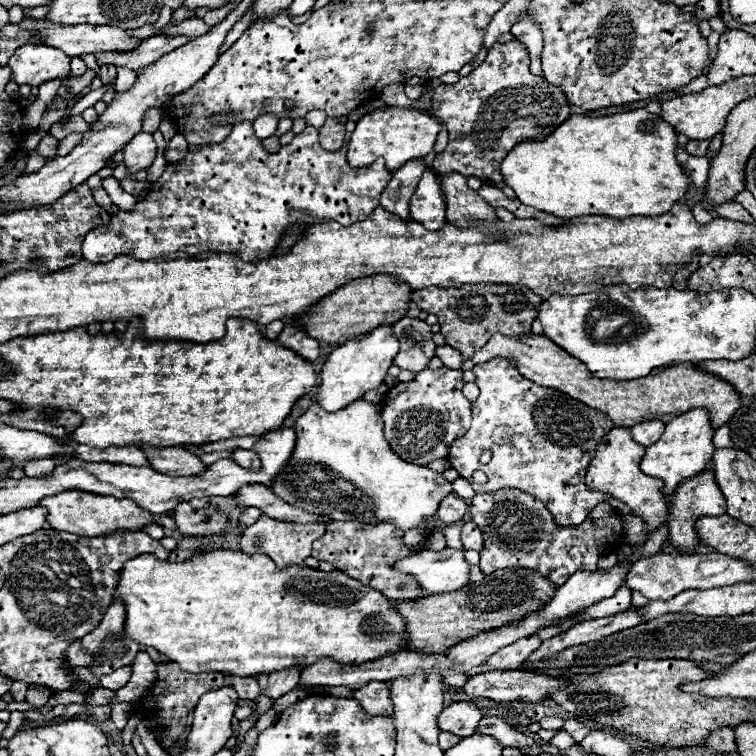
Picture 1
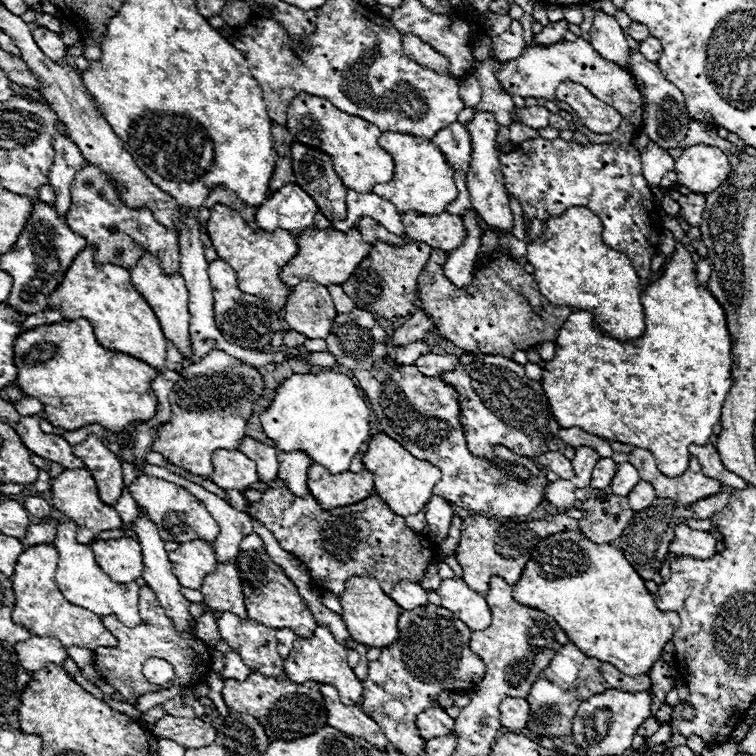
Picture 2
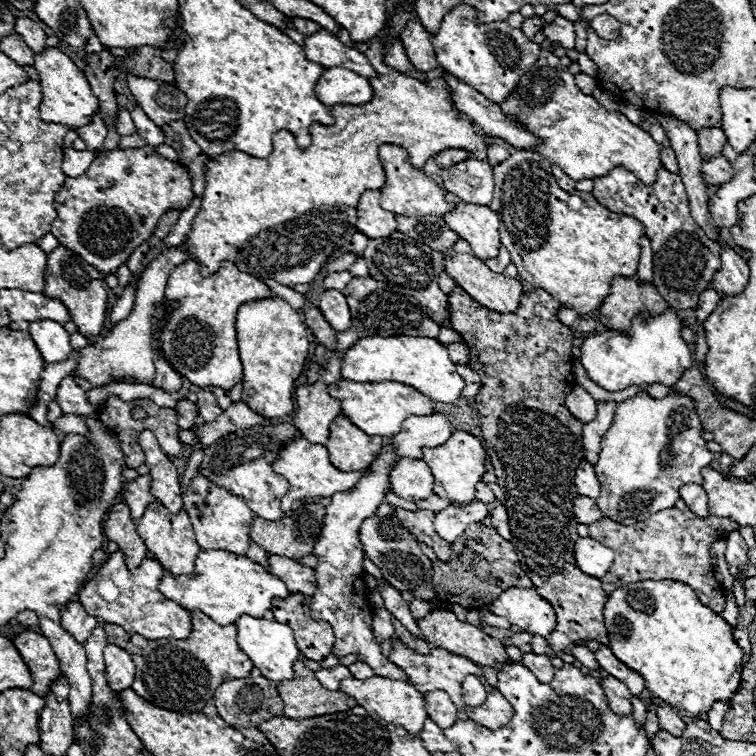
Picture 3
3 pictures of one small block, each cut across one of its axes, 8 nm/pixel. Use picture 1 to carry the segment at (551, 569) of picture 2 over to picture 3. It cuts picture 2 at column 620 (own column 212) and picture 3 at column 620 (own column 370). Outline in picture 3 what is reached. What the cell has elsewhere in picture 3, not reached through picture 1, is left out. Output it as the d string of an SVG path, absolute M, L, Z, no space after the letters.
M644 580L644 582L636 582L636 584L622 586L622 588L614 590L612 594L608 594L608 600L606 600L606 604L604 604L604 620L606 620L606 630L608 630L608 636L610 636L610 644L608 644L608 646L610 646L610 650L614 652L614 656L616 656L620 662L624 662L628 668L636 670L636 672L644 678L646 688L648 688L656 698L668 702L670 706L682 710L684 714L688 714L688 716L706 714L706 712L712 708L714 702L730 702L732 696L736 694L736 690L740 688L740 682L742 682L742 674L740 674L740 672L742 672L742 664L744 664L744 660L742 660L744 652L742 652L742 648L740 648L740 646L736 644L736 640L734 640L730 624L728 624L720 614L716 614L716 612L712 612L710 608L702 606L690 586L680 584L680 582L672 582L672 580Z

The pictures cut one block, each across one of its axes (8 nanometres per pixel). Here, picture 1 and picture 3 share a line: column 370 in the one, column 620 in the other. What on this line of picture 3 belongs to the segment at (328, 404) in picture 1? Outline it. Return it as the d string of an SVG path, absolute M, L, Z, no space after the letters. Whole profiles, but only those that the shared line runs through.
M670 308L654 316L644 310L632 320L630 332L606 330L586 338L580 346L580 362L586 368L590 380L608 392L624 390L628 386L646 386L654 382L674 386L676 380L680 380L680 376L694 362L688 344L680 336L682 328L684 318L680 318Z

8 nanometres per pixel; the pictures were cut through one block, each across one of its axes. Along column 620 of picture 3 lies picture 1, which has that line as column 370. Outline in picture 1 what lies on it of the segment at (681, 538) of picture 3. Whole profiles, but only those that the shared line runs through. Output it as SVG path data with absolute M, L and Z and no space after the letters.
M330 522L326 534L312 544L312 556L316 560L330 562L336 570L346 572L348 576L360 580L364 586L376 588L384 592L390 600L418 600L430 596L424 588L420 588L412 576L404 572L396 572L392 568L394 562L416 554L402 540L404 530L394 524L362 524L362 522Z

